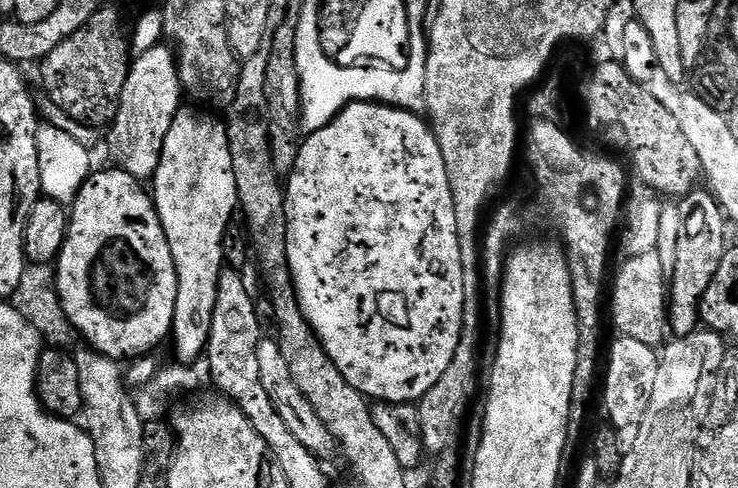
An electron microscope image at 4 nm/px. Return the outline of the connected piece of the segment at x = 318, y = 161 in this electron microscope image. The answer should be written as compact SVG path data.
M357 102L347 104L322 130L309 132L300 144L298 162L286 177L286 203L288 205L288 229L286 230L286 254L290 258L290 270L302 306L306 322L318 334L330 362L342 370L342 378L354 386L369 401L386 404L411 404L419 402L446 374L446 366L454 362L454 350L458 350L460 335L464 329L464 283L462 282L462 250L458 246L458 222L454 218L454 198L450 190L450 178L446 178L446 162L442 162L442 150L436 135L415 111L393 108L390 104Z

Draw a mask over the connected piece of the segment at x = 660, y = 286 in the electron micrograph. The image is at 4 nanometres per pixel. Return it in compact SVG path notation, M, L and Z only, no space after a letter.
M656 251L628 256L620 273L610 284L610 308L612 304L612 324L619 335L646 342L646 346L659 349L669 335L668 288L666 269Z

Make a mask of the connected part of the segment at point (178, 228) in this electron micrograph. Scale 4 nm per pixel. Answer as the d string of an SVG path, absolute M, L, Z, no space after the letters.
M196 106L181 107L170 126L170 134L166 134L158 170L150 181L150 195L156 201L156 213L170 242L170 254L174 258L178 278L178 298L174 306L170 344L176 347L175 359L181 365L194 363L208 351L208 339L214 322L214 306L218 302L218 278L226 267L223 235L226 234L228 225L233 223L235 216L232 215L237 215L240 203L238 186L234 182L234 162L230 158L230 142L225 121L215 120L207 114L212 115Z

